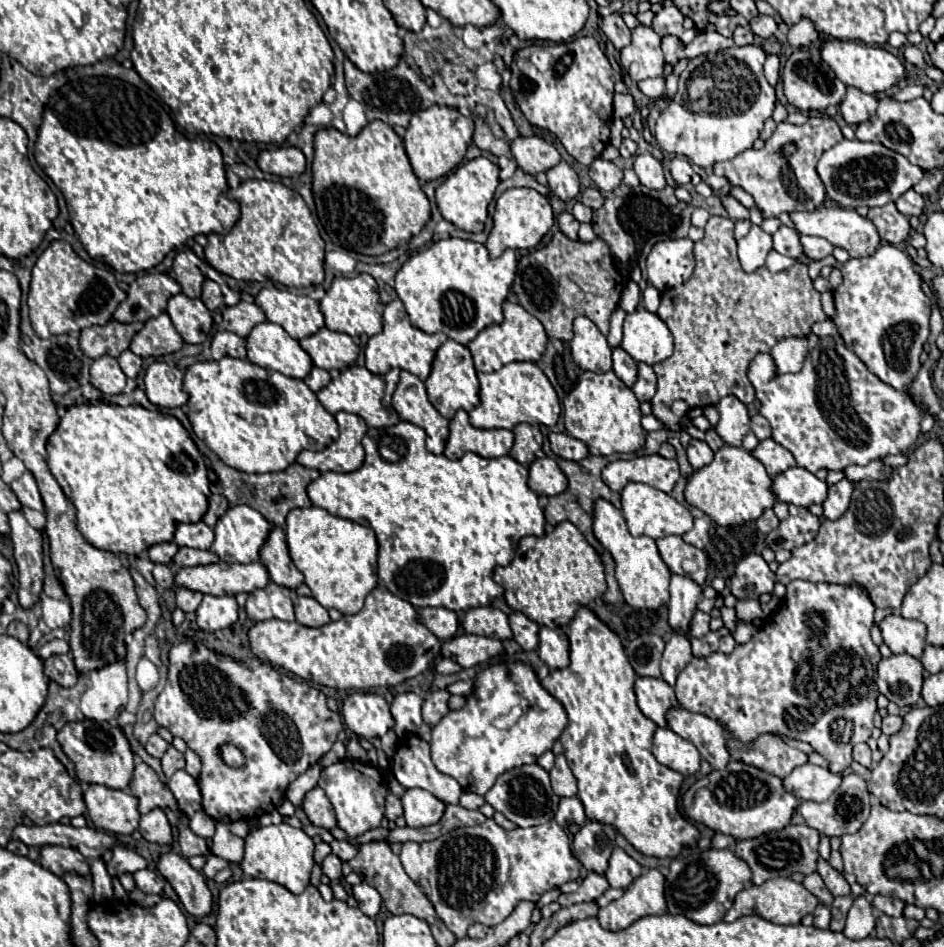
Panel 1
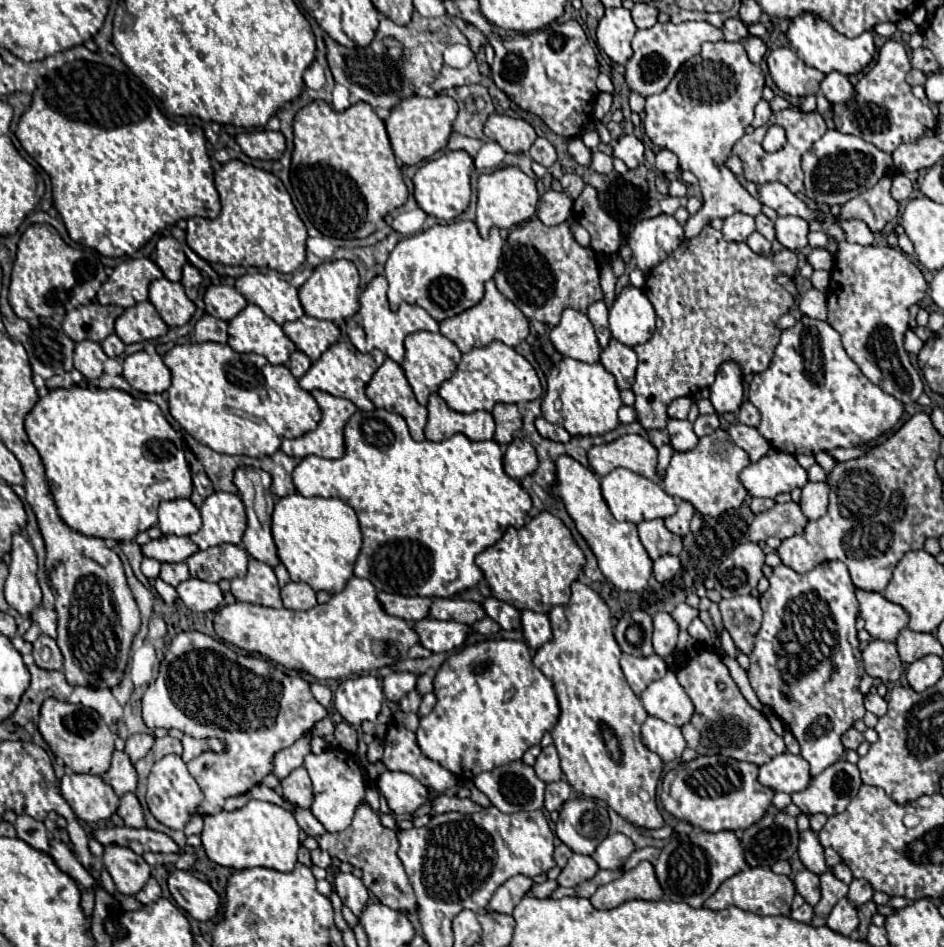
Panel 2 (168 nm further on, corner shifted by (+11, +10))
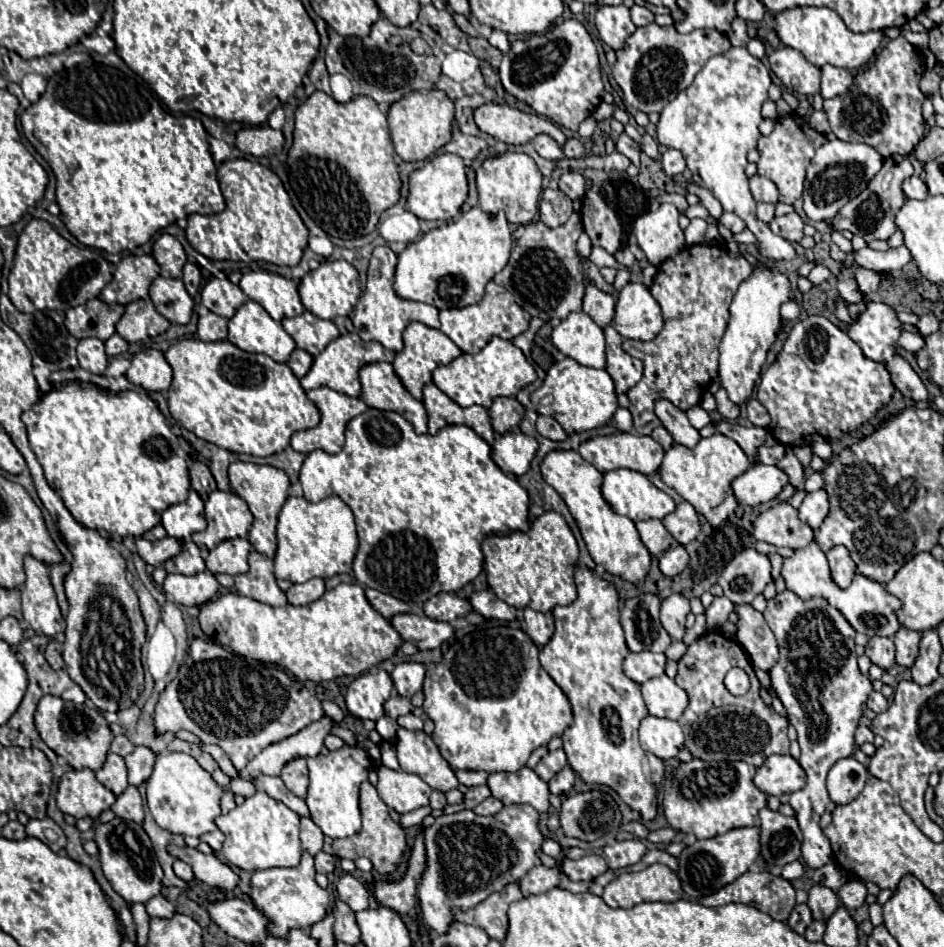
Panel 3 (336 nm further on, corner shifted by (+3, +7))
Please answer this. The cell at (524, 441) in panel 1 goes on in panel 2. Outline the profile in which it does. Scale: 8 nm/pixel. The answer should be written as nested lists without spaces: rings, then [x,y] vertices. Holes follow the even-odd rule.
[[[496,403],[496,407],[492,409],[492,417],[496,423],[494,441],[500,445],[508,445],[512,441],[514,433],[520,431],[520,427],[522,427],[520,409],[510,403]]]

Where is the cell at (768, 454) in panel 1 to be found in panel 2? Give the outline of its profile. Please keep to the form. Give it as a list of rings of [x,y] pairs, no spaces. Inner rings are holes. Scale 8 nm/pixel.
[[[742,423],[730,425],[728,427],[728,435],[732,437],[732,441],[738,447],[742,447],[748,453],[748,457],[750,457],[752,463],[758,461],[760,457],[764,457],[766,451],[768,451],[768,447],[770,447],[770,443],[758,433],[758,429],[748,427],[748,425],[742,425]]]

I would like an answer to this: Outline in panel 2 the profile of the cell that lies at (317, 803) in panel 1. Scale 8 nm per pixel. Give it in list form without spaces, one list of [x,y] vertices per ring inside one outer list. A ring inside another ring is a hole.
[[[304,767],[294,769],[286,779],[280,781],[280,785],[282,785],[282,795],[290,803],[304,807],[304,809],[310,807],[310,803],[312,803],[312,783],[310,783]]]

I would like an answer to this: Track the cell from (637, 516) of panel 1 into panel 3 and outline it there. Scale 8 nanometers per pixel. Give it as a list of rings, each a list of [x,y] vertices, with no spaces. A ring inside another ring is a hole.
[[[620,468],[620,470],[612,470],[612,472],[606,472],[604,474],[604,482],[602,482],[602,494],[606,498],[606,502],[612,506],[612,510],[620,516],[626,516],[630,518],[632,522],[640,522],[640,520],[648,520],[648,518],[658,518],[662,520],[666,514],[674,512],[676,510],[676,502],[664,494],[662,490],[658,490],[650,480],[648,476],[640,474],[640,472],[634,472],[634,470],[626,470],[626,468]]]

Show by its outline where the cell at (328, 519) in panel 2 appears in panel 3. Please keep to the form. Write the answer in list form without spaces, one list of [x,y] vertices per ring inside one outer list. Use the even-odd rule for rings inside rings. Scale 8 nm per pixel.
[[[328,496],[320,502],[308,502],[306,498],[288,498],[278,516],[278,550],[274,558],[276,578],[290,580],[294,584],[302,584],[310,578],[332,578],[338,574],[352,574],[352,562],[358,550],[358,534],[354,514],[344,500],[338,496]]]

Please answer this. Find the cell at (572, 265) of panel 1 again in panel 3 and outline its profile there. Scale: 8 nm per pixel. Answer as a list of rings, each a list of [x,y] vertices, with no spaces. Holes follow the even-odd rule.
[[[574,212],[568,222],[558,228],[548,228],[542,222],[518,226],[512,234],[514,246],[510,260],[506,268],[496,274],[494,282],[502,284],[528,316],[538,316],[544,322],[550,322],[552,318],[564,320],[570,312],[582,312],[582,300],[588,284],[594,284],[606,294],[614,292],[614,288],[604,282],[600,268],[592,260],[578,256],[576,242],[582,232],[584,228],[578,212]]]

